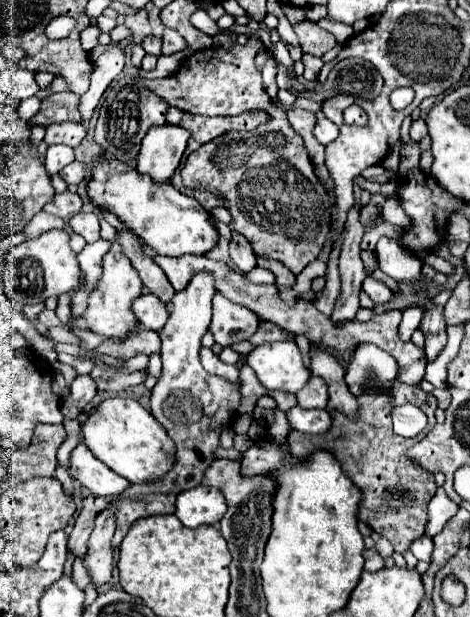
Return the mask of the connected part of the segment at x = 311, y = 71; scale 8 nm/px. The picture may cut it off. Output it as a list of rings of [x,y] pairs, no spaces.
[[[304,53],[304,57],[302,57],[302,63],[304,63],[304,77],[306,79],[310,79],[310,81],[314,81],[316,79],[316,75],[318,75],[318,71],[322,69],[322,59],[318,59],[318,57],[314,57],[314,55],[308,55],[308,53]]]

